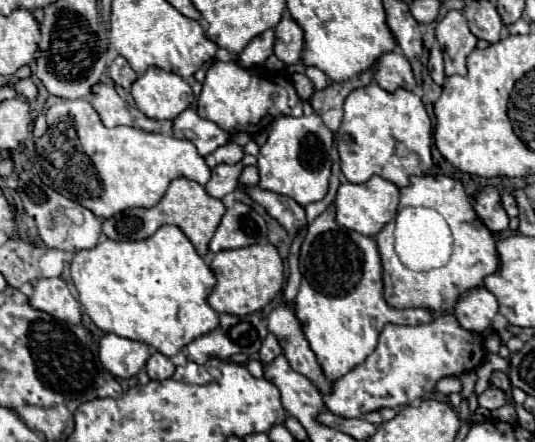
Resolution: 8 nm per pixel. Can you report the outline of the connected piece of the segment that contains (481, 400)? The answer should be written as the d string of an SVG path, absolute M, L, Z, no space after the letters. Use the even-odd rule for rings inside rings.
M488 387L484 393L478 395L478 405L484 407L484 409L488 409L488 411L504 405L504 401L506 401L504 391L500 393L500 389L496 389L496 387Z

